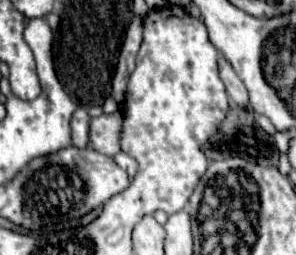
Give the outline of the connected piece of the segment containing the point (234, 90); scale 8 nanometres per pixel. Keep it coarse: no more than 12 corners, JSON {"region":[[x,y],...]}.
{"region":[[224,58],[220,76],[236,106],[252,112],[246,86]]}

